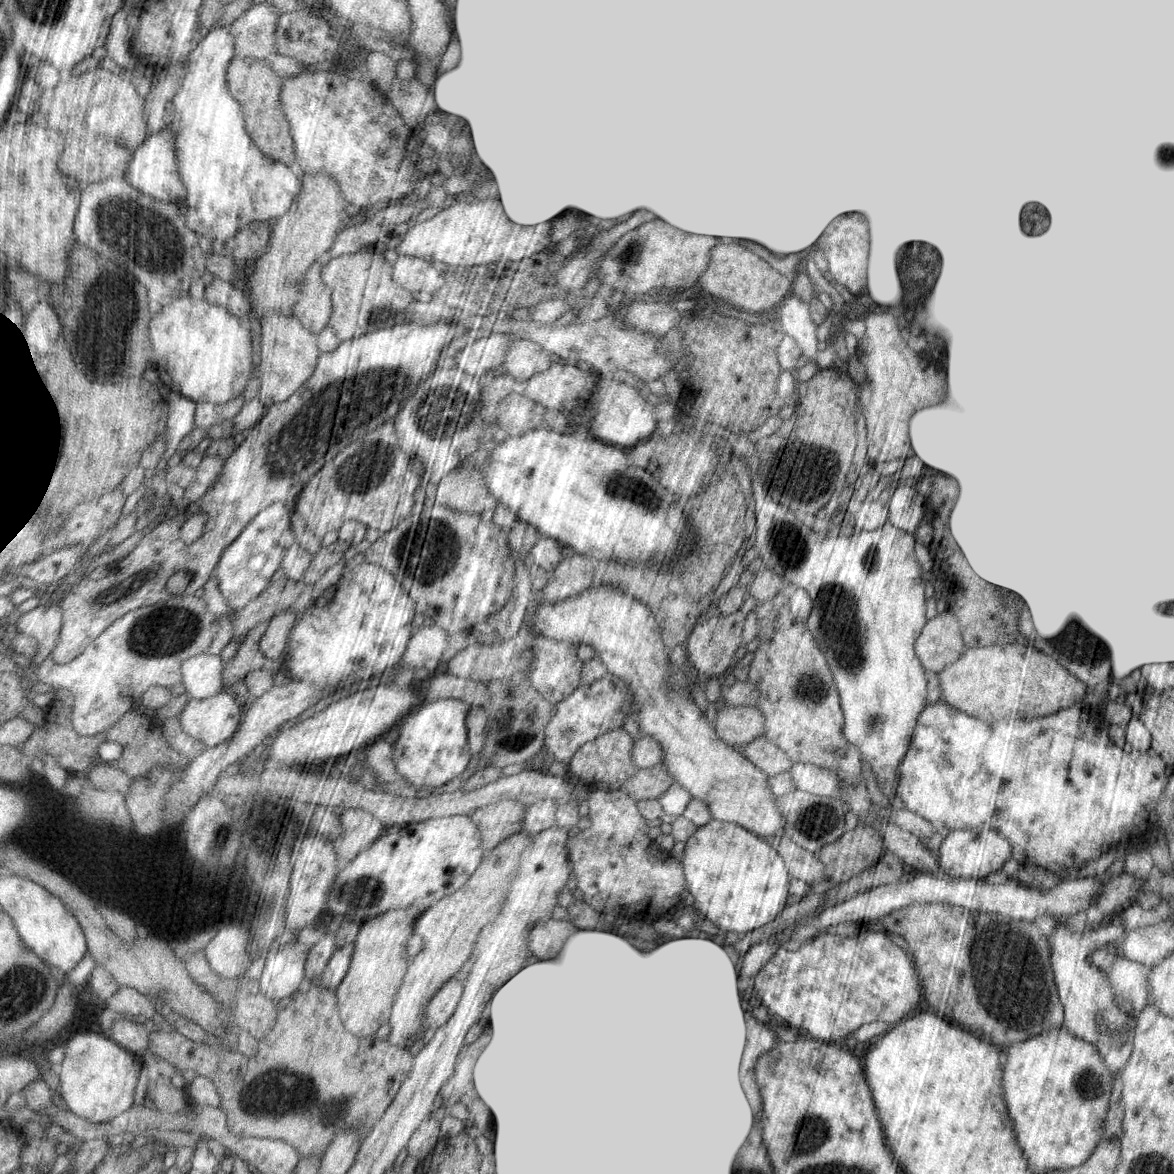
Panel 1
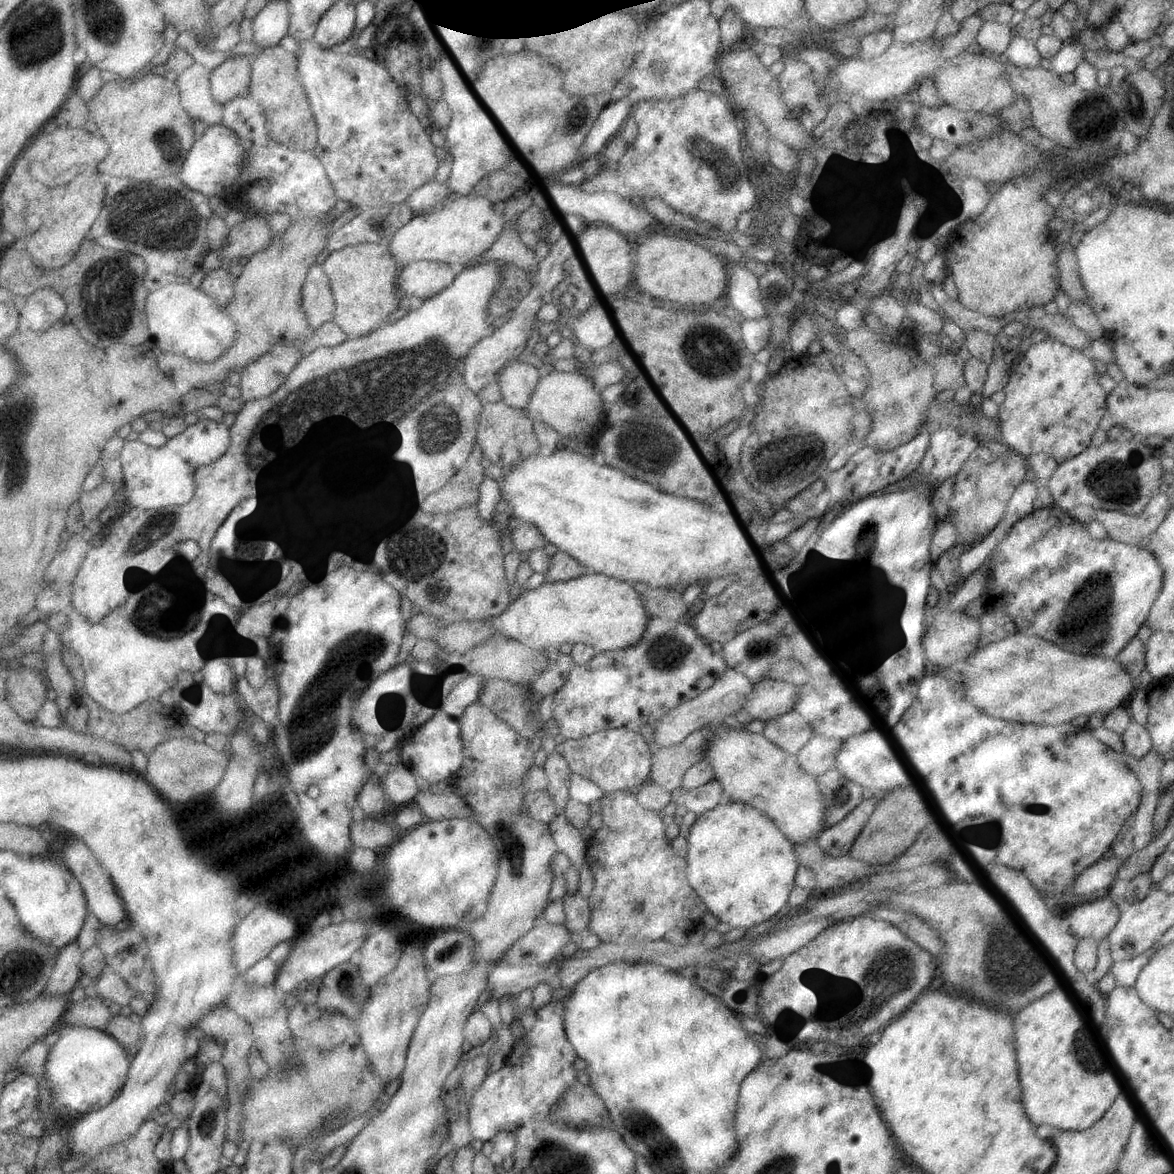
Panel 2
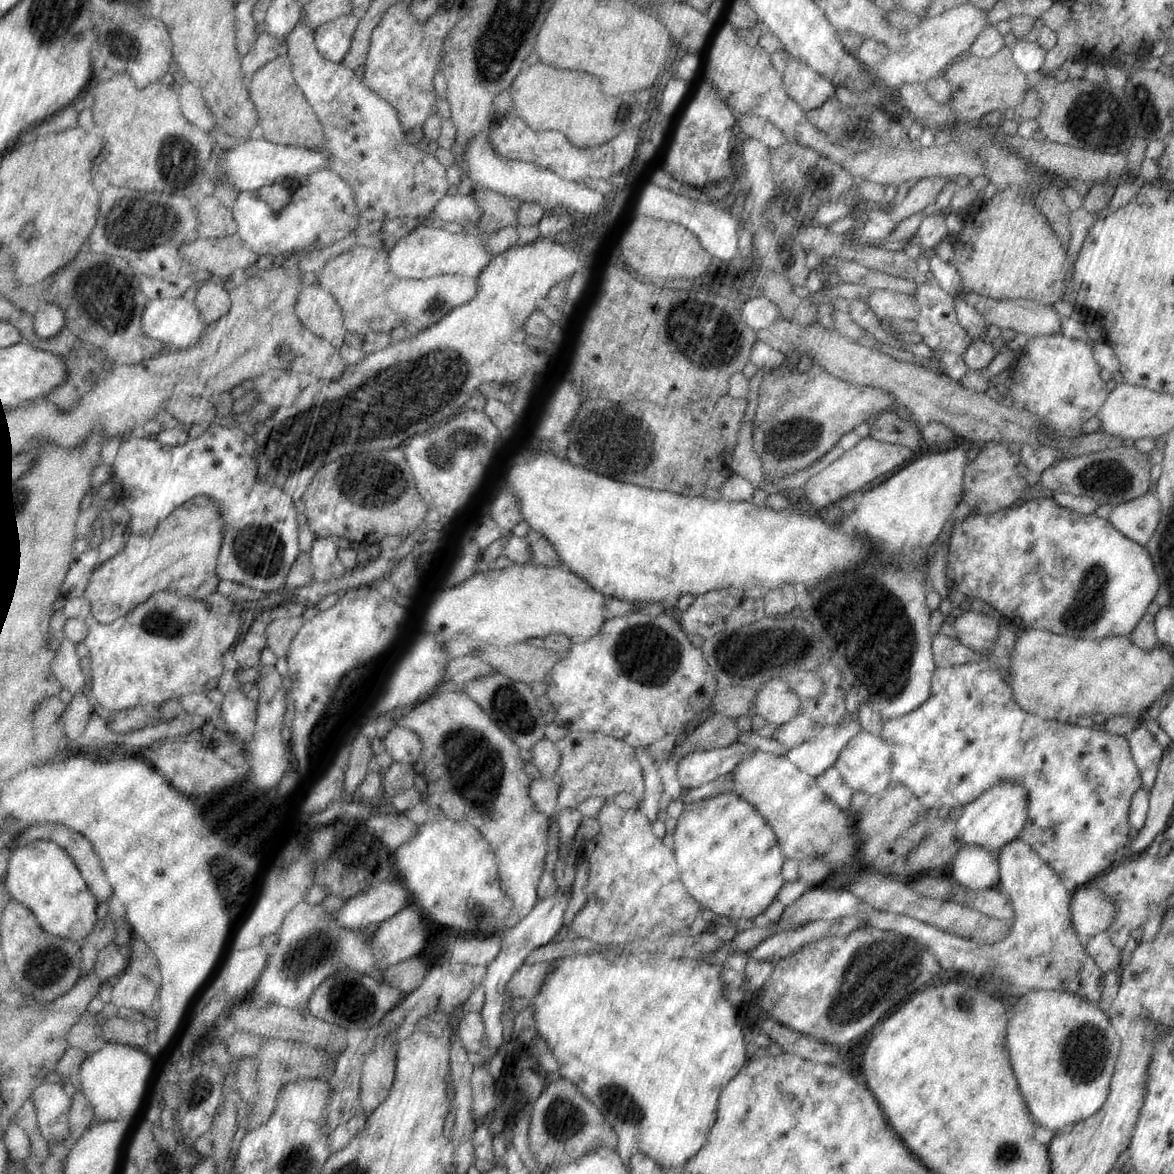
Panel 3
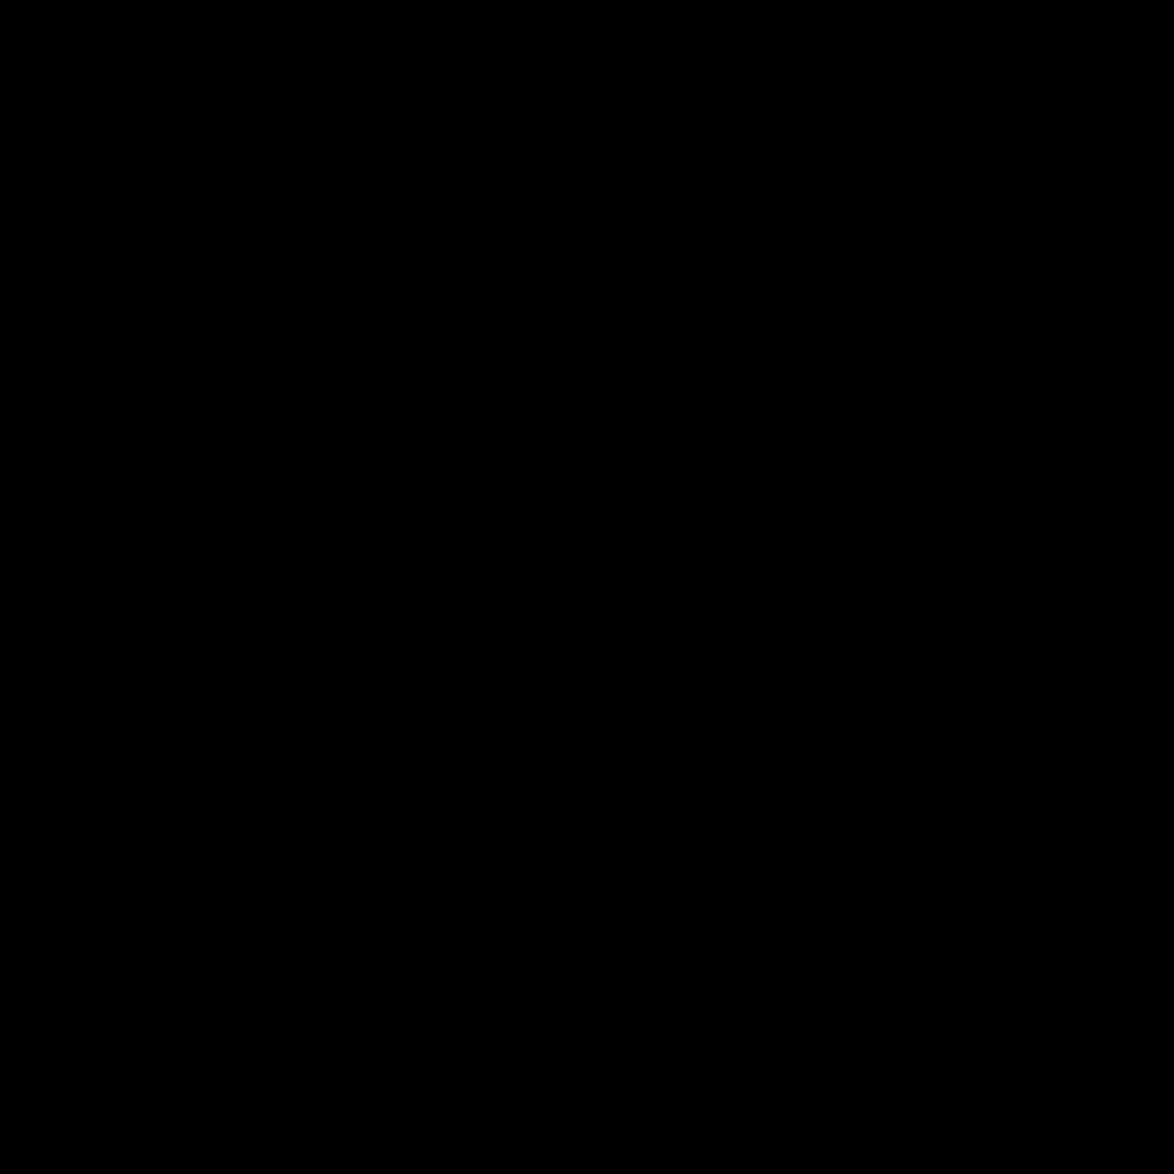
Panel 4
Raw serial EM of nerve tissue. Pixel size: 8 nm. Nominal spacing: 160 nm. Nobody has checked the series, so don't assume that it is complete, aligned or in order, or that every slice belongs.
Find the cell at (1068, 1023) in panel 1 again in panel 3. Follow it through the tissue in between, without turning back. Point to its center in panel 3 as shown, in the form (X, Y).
(1043, 952)

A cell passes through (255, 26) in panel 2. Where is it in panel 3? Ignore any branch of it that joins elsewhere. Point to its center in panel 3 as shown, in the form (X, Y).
(282, 16)

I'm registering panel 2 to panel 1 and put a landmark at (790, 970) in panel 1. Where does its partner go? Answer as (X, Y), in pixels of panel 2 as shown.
(785, 979)

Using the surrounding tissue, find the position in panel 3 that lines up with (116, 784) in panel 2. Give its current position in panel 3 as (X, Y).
(123, 790)

